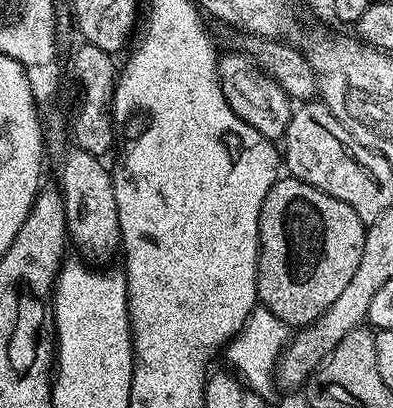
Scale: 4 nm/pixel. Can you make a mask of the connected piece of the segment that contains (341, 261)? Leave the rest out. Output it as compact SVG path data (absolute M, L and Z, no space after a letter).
M278 178L272 189L268 189L258 218L258 303L292 329L319 319L334 304L336 297L344 293L348 281L358 276L367 228L352 205L328 197L328 193L302 179Z

